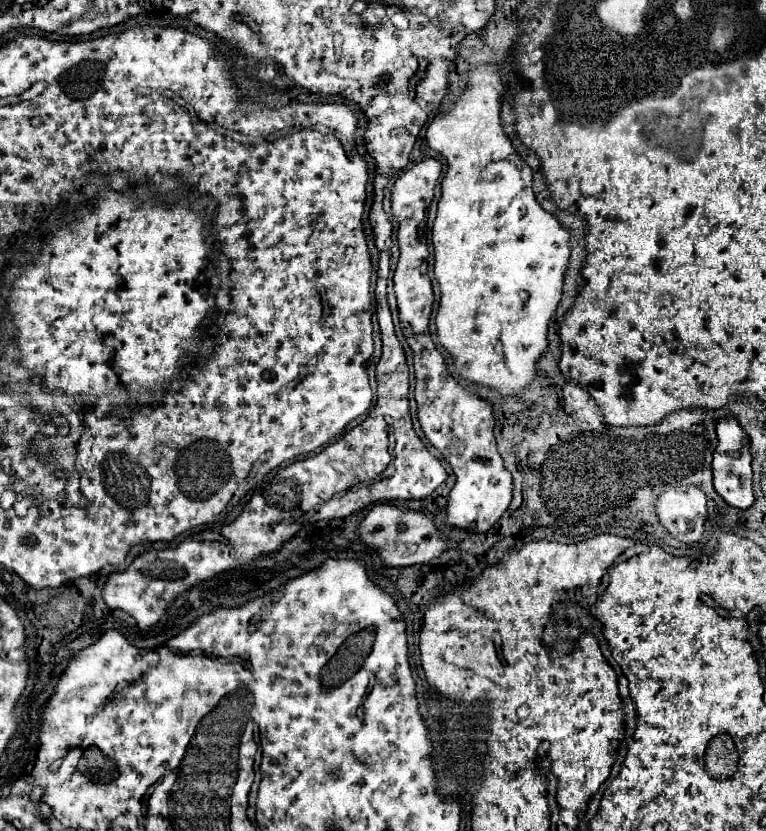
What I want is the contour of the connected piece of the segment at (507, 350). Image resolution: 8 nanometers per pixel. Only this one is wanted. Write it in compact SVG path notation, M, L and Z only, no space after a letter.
M482 63L478 67L474 67L472 71L466 73L466 87L462 91L462 95L456 99L456 103L450 107L450 111L440 111L426 133L428 145L438 151L440 155L446 157L448 161L448 171L446 177L442 181L442 197L440 197L440 209L436 213L434 219L434 227L432 227L432 245L436 245L436 281L440 285L440 309L436 315L436 327L438 327L438 341L440 345L452 355L452 363L456 367L456 371L460 373L462 379L472 381L476 385L484 385L490 389L496 389L498 395L502 397L520 397L526 387L532 383L532 379L536 377L536 361L542 357L542 353L548 351L548 325L550 319L562 299L562 285L564 285L564 273L568 269L568 259L570 259L570 229L566 229L556 215L544 211L540 207L540 203L536 201L536 195L532 191L532 169L526 165L526 161L516 153L516 149L512 147L510 139L506 137L502 123L500 123L500 99L504 95L504 83L502 83L502 75L500 69L492 63Z

